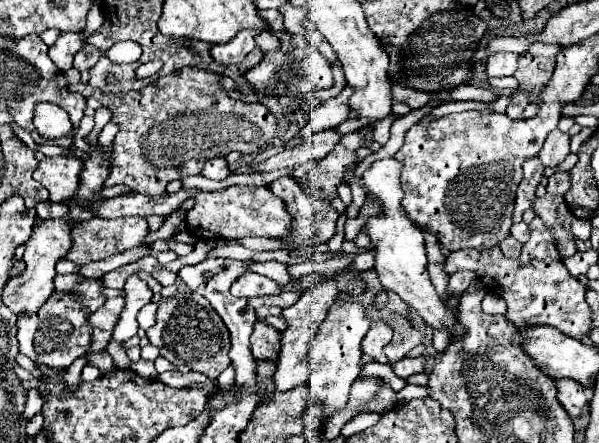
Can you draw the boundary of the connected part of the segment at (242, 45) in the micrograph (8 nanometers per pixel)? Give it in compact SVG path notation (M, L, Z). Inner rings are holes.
M265 23L265 26L261 30L241 30L229 42L225 42L221 46L213 46L211 48L211 58L215 62L221 62L223 66L243 62L245 56L255 48L255 36L268 28L268 24Z

